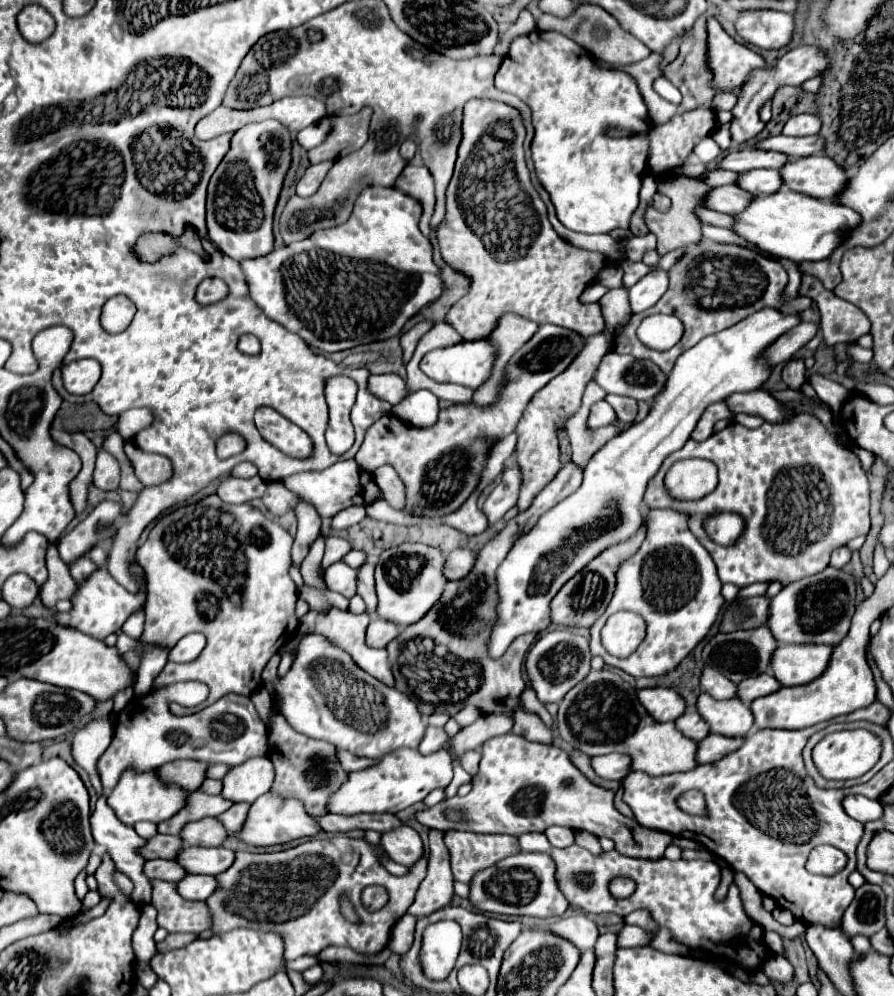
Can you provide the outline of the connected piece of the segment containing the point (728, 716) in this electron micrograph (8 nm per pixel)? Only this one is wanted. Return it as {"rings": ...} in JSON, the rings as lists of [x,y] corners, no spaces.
{"rings":[[[707,692],[697,696],[697,710],[711,726],[711,732],[723,736],[745,736],[753,726],[753,714],[741,700],[715,700]]]}

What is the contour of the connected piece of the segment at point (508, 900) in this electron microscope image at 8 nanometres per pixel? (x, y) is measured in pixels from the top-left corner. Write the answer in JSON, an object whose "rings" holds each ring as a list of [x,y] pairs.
{"rings":[[[547,852],[507,856],[505,860],[493,864],[493,868],[485,868],[473,876],[469,882],[469,902],[483,912],[505,916],[561,916],[569,908],[569,902],[557,886],[555,868],[557,866]]]}

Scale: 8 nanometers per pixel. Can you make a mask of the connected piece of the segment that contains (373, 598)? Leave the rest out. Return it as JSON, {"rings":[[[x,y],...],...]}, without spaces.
{"rings":[[[369,560],[361,566],[357,572],[357,594],[363,596],[367,604],[367,614],[375,614],[377,608],[377,594],[375,594],[375,580],[373,580],[373,568],[375,564]]]}

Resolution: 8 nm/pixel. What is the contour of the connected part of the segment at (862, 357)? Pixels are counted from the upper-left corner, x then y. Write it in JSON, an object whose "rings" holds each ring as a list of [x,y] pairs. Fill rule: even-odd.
{"rings":[[[851,346],[851,348],[849,348],[849,356],[851,356],[851,360],[855,360],[855,362],[867,364],[867,362],[871,362],[871,358],[873,358],[873,350],[867,350],[867,348],[861,348],[861,346]]]}

